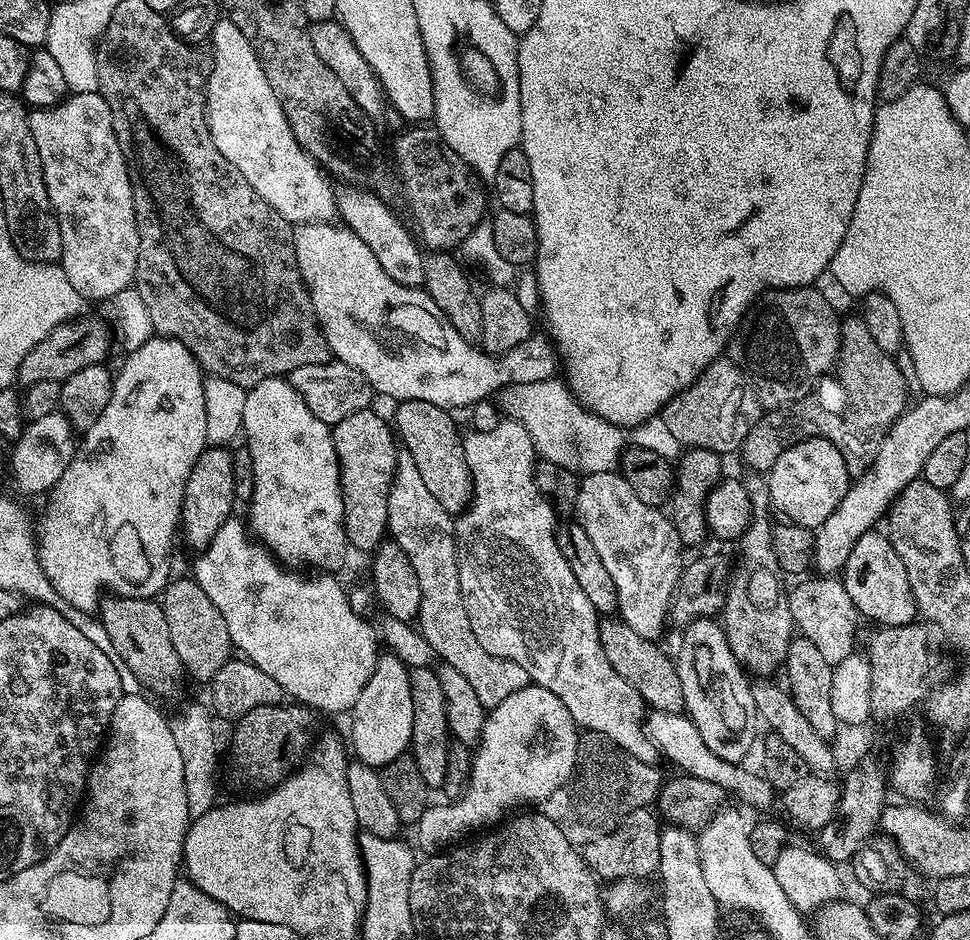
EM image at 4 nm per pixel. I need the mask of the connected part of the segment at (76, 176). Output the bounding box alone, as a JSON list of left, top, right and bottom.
[28,95,138,301]

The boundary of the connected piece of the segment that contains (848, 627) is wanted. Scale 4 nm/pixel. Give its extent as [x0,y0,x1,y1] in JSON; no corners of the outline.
[788,578,858,666]

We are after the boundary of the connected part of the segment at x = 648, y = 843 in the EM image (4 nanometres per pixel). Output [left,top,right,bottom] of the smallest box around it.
[583,808,662,882]

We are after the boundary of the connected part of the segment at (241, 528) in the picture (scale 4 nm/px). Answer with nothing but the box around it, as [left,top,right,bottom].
[194,518,378,713]

